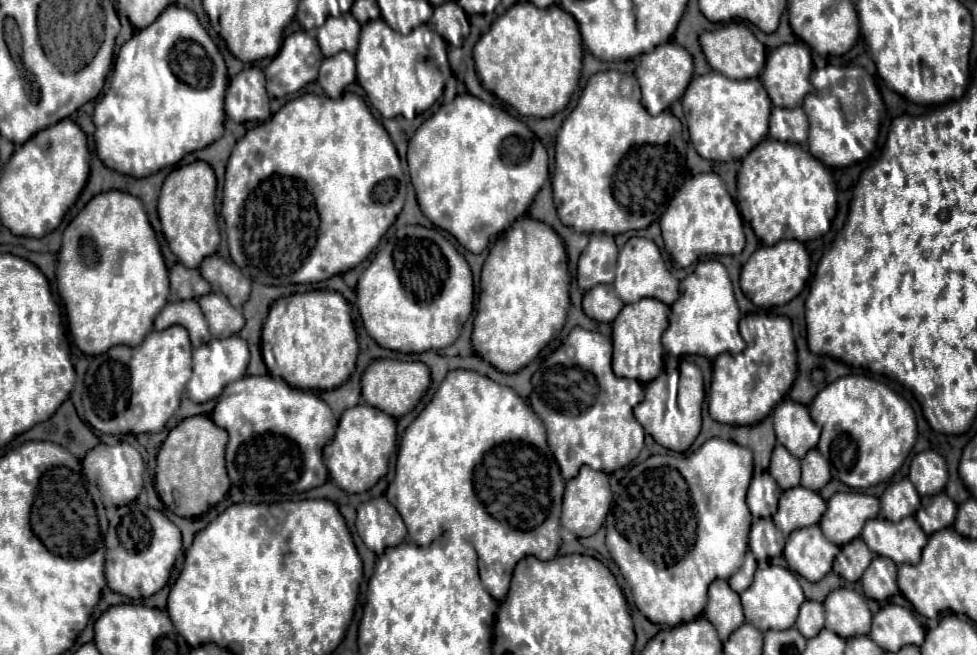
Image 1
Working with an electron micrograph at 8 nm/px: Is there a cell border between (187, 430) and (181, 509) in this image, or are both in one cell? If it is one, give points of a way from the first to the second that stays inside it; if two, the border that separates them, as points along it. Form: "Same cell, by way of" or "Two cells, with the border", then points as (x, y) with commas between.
Same cell, by way of (192, 442)

